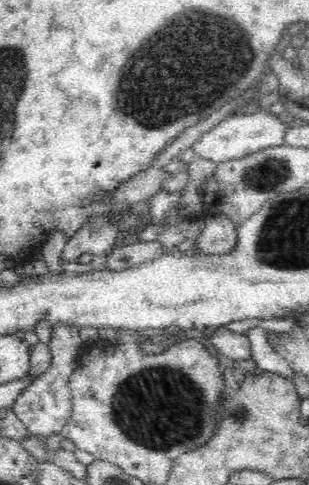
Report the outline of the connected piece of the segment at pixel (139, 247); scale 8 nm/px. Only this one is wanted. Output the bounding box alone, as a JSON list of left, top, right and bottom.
[106,241,167,271]

